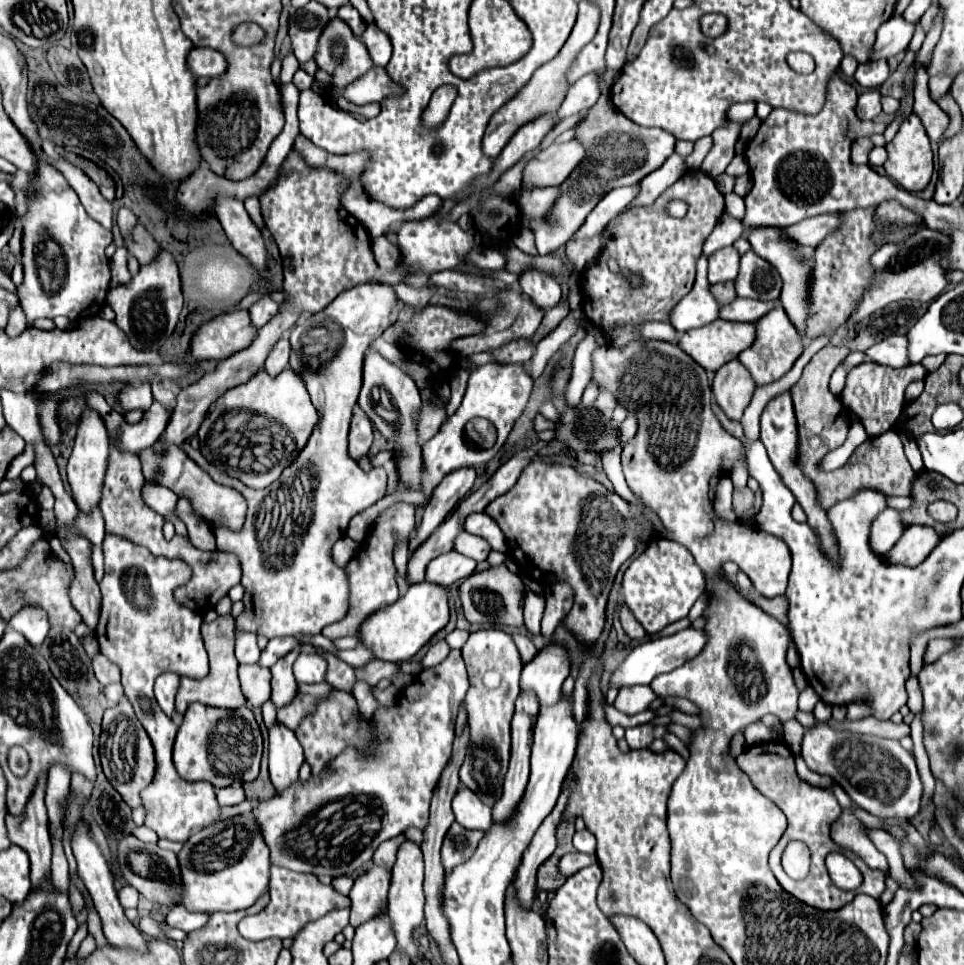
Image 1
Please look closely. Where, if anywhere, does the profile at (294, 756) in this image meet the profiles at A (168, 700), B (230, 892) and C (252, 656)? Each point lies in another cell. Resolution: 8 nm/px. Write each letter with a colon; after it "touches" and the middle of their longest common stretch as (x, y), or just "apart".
A: apart
B: apart
C: apart

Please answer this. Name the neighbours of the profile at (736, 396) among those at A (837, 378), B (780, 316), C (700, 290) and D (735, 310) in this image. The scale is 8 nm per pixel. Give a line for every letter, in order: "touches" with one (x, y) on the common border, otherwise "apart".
A: apart
B: touches (748, 371)
C: apart
D: apart

